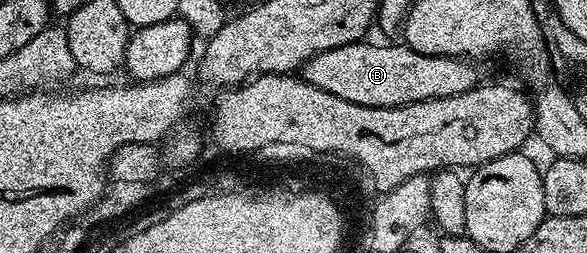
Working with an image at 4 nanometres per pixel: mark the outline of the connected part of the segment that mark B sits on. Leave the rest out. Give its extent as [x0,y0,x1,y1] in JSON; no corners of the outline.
[303,42,477,108]

